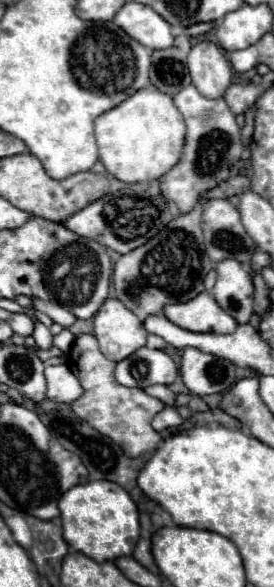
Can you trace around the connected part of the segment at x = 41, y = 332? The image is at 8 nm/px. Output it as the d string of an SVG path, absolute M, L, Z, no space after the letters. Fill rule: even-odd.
M40 321L34 323L32 337L36 339L36 347L38 349L50 349L52 347L52 333L50 333L50 329L44 323L40 323Z

